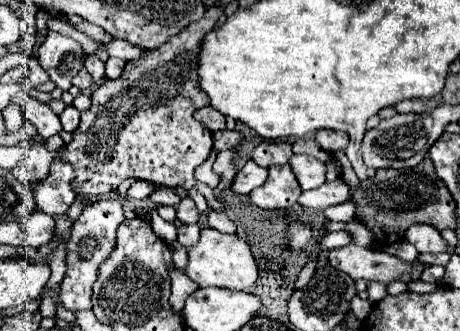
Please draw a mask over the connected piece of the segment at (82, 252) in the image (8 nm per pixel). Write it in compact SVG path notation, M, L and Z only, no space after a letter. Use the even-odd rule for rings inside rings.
M109 198L87 206L71 226L71 236L67 240L67 258L65 258L67 272L59 286L59 298L67 310L75 312L75 310L91 308L91 288L97 280L97 268L101 266L101 260L105 260L105 256L109 256L109 252L113 250L113 242L117 240L117 226L123 220L125 216L121 202Z

